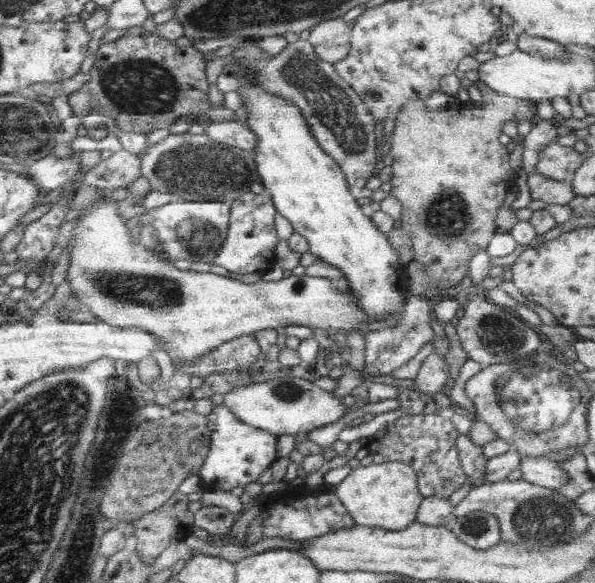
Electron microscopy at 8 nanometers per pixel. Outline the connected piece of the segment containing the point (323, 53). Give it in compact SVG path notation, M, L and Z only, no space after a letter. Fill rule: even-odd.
M341 19L326 20L310 31L308 40L321 60L335 66L349 57L352 34L352 23Z

